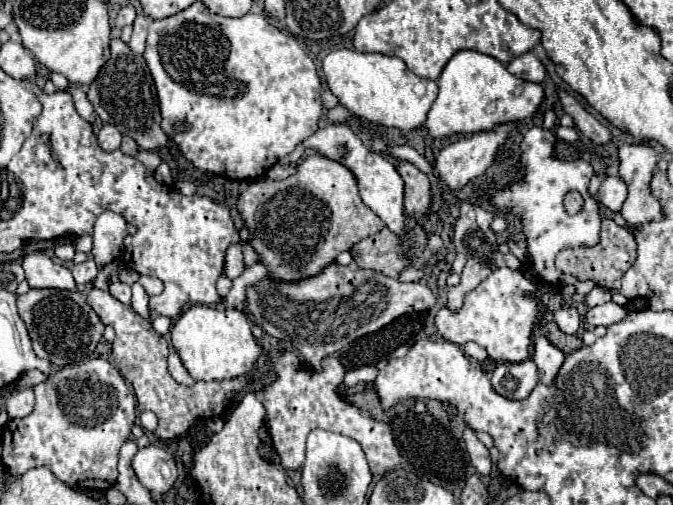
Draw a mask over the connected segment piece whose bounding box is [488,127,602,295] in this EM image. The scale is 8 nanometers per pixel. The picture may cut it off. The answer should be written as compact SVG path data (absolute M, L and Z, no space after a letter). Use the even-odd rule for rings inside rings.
M542 127L528 129L528 133L524 135L524 139L520 143L520 149L522 149L520 163L522 163L526 175L522 177L522 181L516 181L506 191L492 189L492 191L488 191L488 195L492 197L492 203L498 209L504 209L504 211L510 209L514 215L518 215L522 219L522 229L526 235L528 255L530 255L534 273L550 285L572 283L576 287L578 295L588 295L594 289L594 283L592 281L580 283L576 279L562 277L562 273L558 273L554 267L554 259L562 249L568 249L568 247L576 249L582 245L586 245L586 247L598 245L600 223L602 223L600 207L598 207L596 199L588 193L588 183L594 177L594 167L592 167L592 163L588 163L584 159L574 159L574 161L558 159L554 155L554 143L556 143L556 135L552 131L542 129ZM570 189L580 191L584 197L584 209L580 211L580 215L566 215L566 211L562 207L562 199Z

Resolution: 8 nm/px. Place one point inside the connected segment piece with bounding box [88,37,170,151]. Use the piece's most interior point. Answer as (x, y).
(123, 94)

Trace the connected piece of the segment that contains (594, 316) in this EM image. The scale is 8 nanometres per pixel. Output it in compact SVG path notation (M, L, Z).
M604 303L604 305L598 305L598 307L592 307L588 313L586 313L586 323L596 327L596 325L612 325L612 323L618 323L626 317L626 309L616 305L616 303Z

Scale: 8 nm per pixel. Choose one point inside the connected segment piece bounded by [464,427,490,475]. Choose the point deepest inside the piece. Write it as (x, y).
(478, 453)

